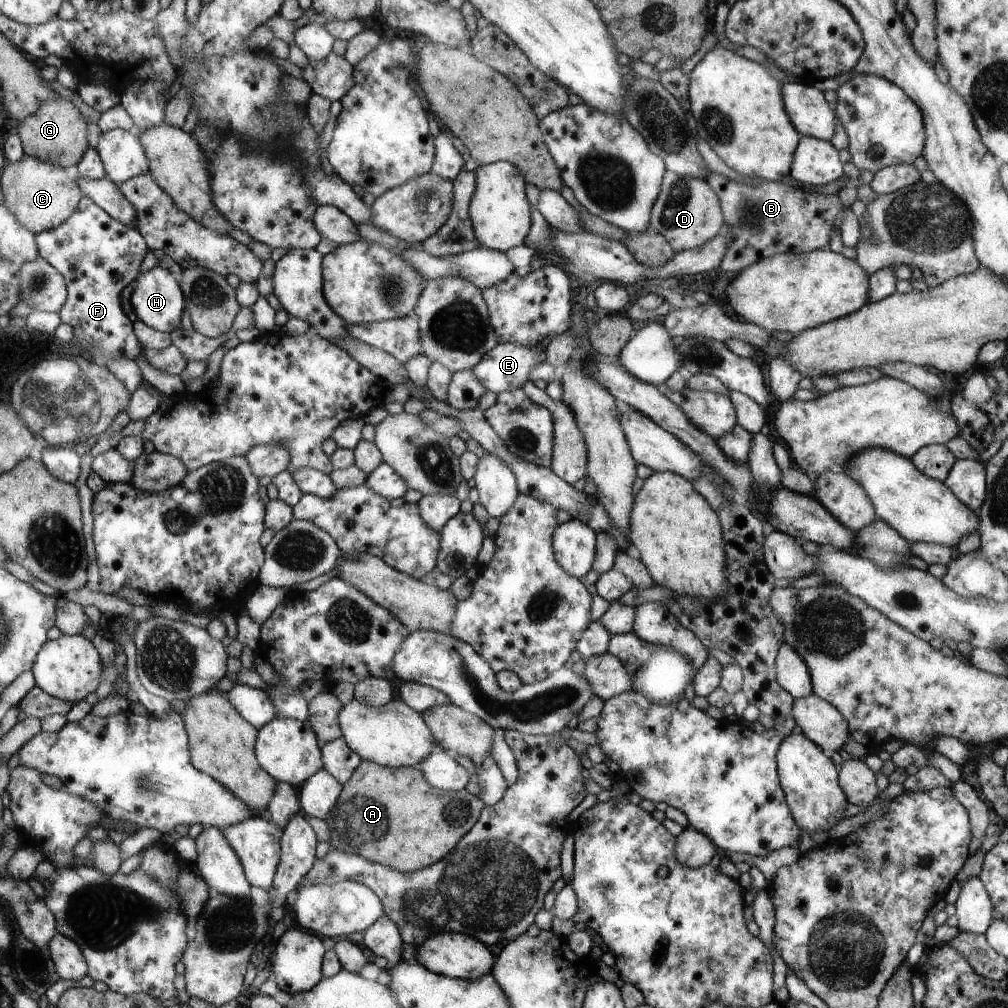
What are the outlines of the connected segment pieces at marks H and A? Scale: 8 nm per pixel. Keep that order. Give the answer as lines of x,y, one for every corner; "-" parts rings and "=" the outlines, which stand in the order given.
159,264
147,272
142,272
136,279
136,287
132,288
129,296
133,311
138,319
150,328
171,333
180,326
180,318
184,312
184,299
181,286
174,280
174,276
=
363,760
354,771
354,774
343,784
342,794
339,796
339,802
333,809
333,814
328,818
331,826
331,847
347,853
356,853
366,857
368,860
374,861
388,868
396,869
401,873
411,873
419,871
424,867
432,866
438,863
446,855
450,854
450,850
454,850
462,838
475,826
482,814
483,808
486,806
483,800
475,794
468,793
466,789
461,791
448,791
436,788
430,784
425,774
418,767
389,767
388,765
378,764
376,761

